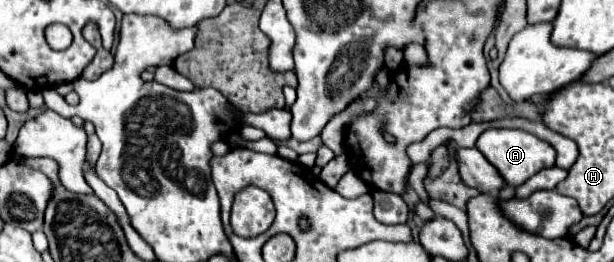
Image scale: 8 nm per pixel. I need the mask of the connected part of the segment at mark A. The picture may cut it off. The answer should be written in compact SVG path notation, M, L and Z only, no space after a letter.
M487 129L477 139L477 149L487 157L487 161L493 167L497 167L505 183L511 187L517 187L525 183L529 177L533 177L535 173L539 173L541 169L555 165L555 149L547 141L523 129Z

